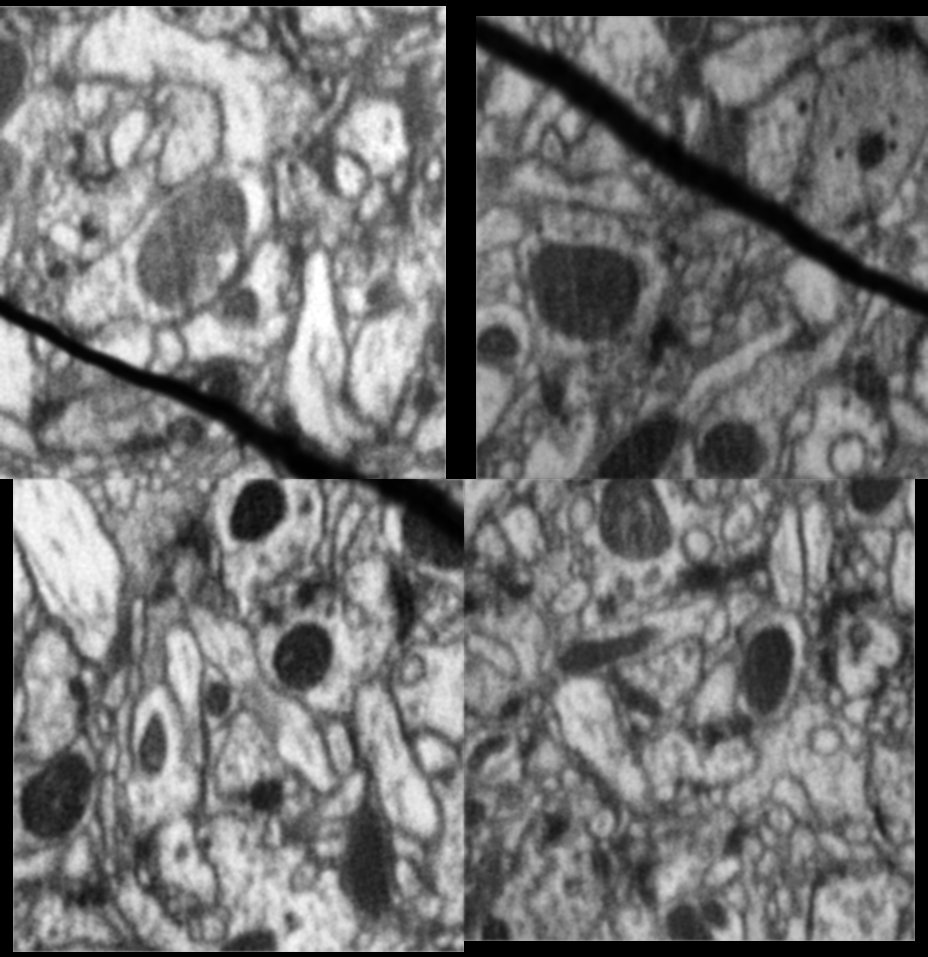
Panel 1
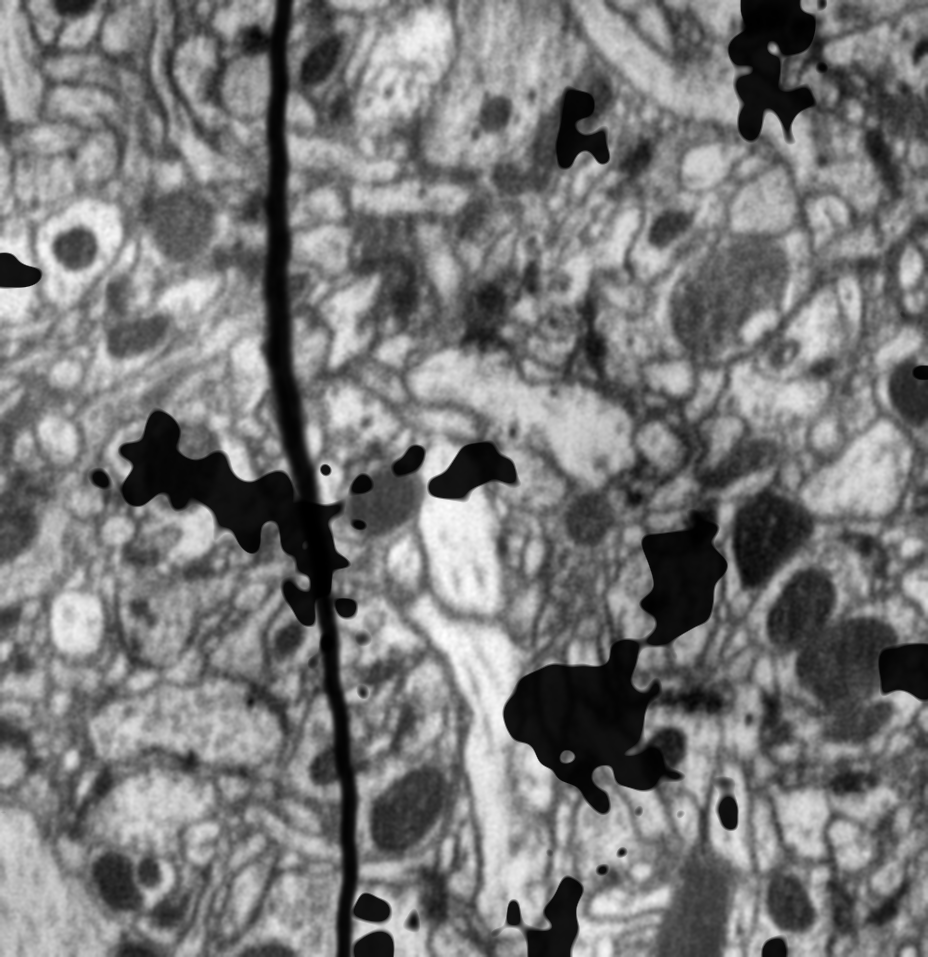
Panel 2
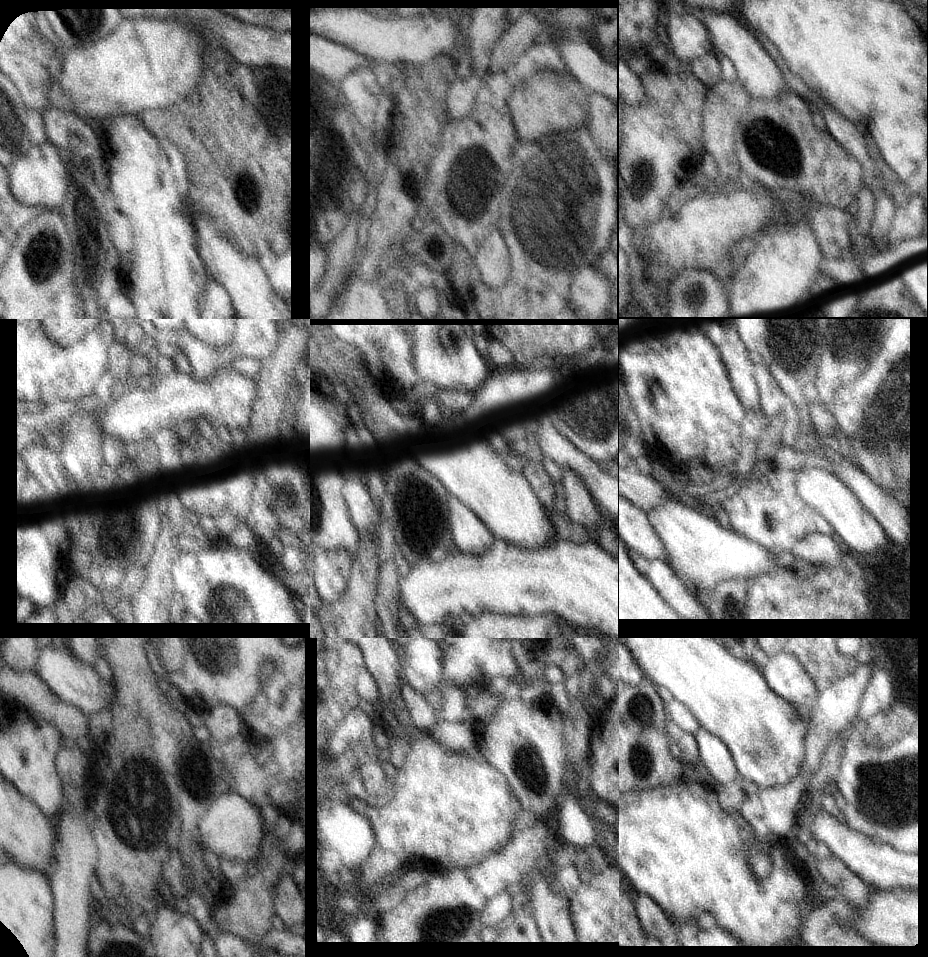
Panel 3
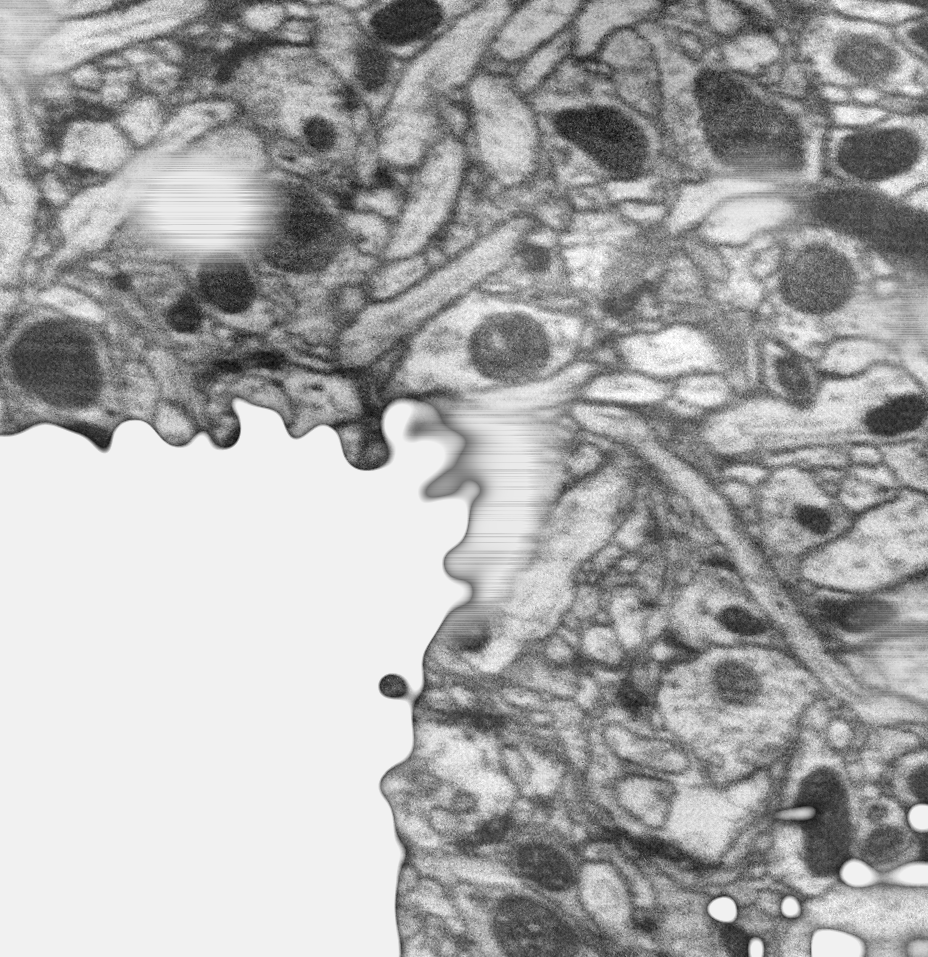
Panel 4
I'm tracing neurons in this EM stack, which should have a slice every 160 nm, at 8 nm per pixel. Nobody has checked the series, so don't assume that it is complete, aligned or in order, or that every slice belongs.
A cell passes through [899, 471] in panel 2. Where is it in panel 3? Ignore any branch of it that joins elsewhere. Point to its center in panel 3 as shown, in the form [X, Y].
[786, 262]

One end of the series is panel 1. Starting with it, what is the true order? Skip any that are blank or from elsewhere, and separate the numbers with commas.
1, 2, 3, 4

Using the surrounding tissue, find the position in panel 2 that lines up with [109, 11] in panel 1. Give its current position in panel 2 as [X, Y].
[707, 41]

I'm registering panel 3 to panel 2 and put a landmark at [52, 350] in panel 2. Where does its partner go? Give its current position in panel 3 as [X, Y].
[65, 605]

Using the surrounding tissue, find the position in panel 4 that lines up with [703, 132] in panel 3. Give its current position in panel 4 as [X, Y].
[333, 70]

